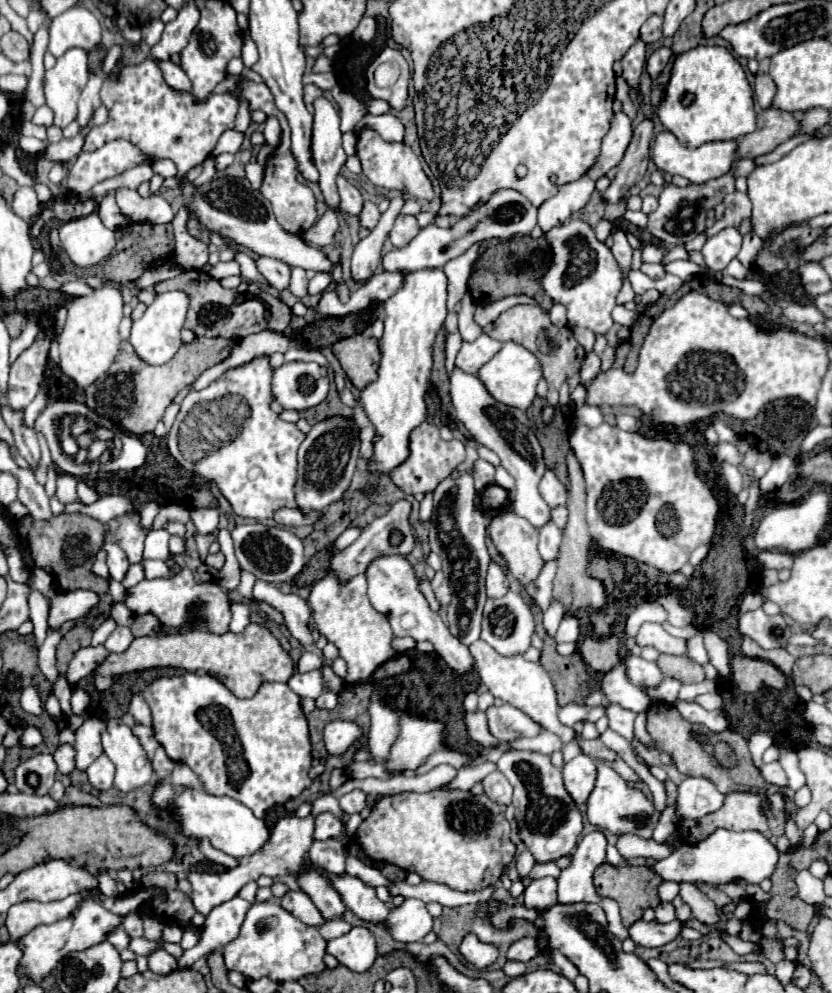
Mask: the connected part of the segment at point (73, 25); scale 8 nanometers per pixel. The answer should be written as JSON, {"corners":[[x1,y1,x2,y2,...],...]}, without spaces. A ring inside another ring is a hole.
{"corners":[[72,6,60,16,50,18,48,34,50,34,48,52,52,52,58,58,68,48,74,48,74,46,84,50,92,50,94,46,98,46,102,26,90,10,82,6]]}

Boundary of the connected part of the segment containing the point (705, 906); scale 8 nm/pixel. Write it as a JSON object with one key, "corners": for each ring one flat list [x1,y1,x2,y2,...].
{"corners":[[682,882,680,884,680,896,682,900,692,908,692,916,702,920,704,924,714,924,718,922,718,910,716,910,716,904,704,894,698,890,696,884,692,882]]}

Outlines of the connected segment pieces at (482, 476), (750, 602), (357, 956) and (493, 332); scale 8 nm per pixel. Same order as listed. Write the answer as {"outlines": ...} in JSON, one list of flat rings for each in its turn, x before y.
{"outlines":[[[476,460,474,462,474,480,476,480,476,490,478,492,482,492,490,484,494,484,494,476,496,476,496,468,490,462,486,462,486,460]],[[744,594,742,602,740,602,740,612,756,610,758,606,762,606,762,598,760,598,760,594]],[[360,926,360,928,352,928,348,934,336,938,336,940,330,940,328,942,328,954,336,956,342,966,346,966,354,972,366,972,376,960,376,942,374,942,374,936,370,934,370,930]],[[514,306,510,310,502,312,484,332,488,336,500,340,500,342,512,340,512,342,524,346,526,350,530,350,542,362,544,378,548,382,548,394,546,394,548,406,544,406,544,410,542,410,542,422,550,424,554,420,554,406,558,404,560,386,580,370,580,366,584,362,584,356,586,356,584,348,578,344,572,330,570,328,556,328,550,322,548,314,538,306]]]}

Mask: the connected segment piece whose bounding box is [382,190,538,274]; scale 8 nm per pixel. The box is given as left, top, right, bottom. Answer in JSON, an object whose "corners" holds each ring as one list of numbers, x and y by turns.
{"corners":[[500,190,488,204,482,204,480,208,468,212,468,216,462,216,462,220,454,228,438,228,436,224,430,224,418,232,416,238,410,240,408,246,392,250,384,256,382,266,388,272,416,272,416,270,426,270,426,268,442,268,448,260,458,258,464,254,474,242,478,240,508,240,512,236,524,236,530,234,532,228,536,226,536,216,538,208,534,208,520,192,516,190]]}

